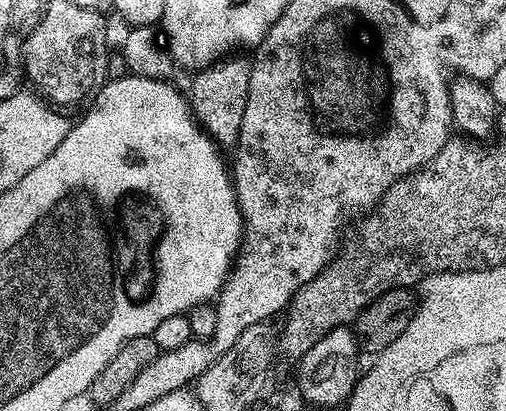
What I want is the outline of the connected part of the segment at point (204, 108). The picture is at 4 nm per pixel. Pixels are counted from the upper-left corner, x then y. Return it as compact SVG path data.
M224 56L194 75L189 93L189 105L199 124L222 147L234 147L239 141L241 116L245 116L245 100L249 96L250 61L245 57Z

